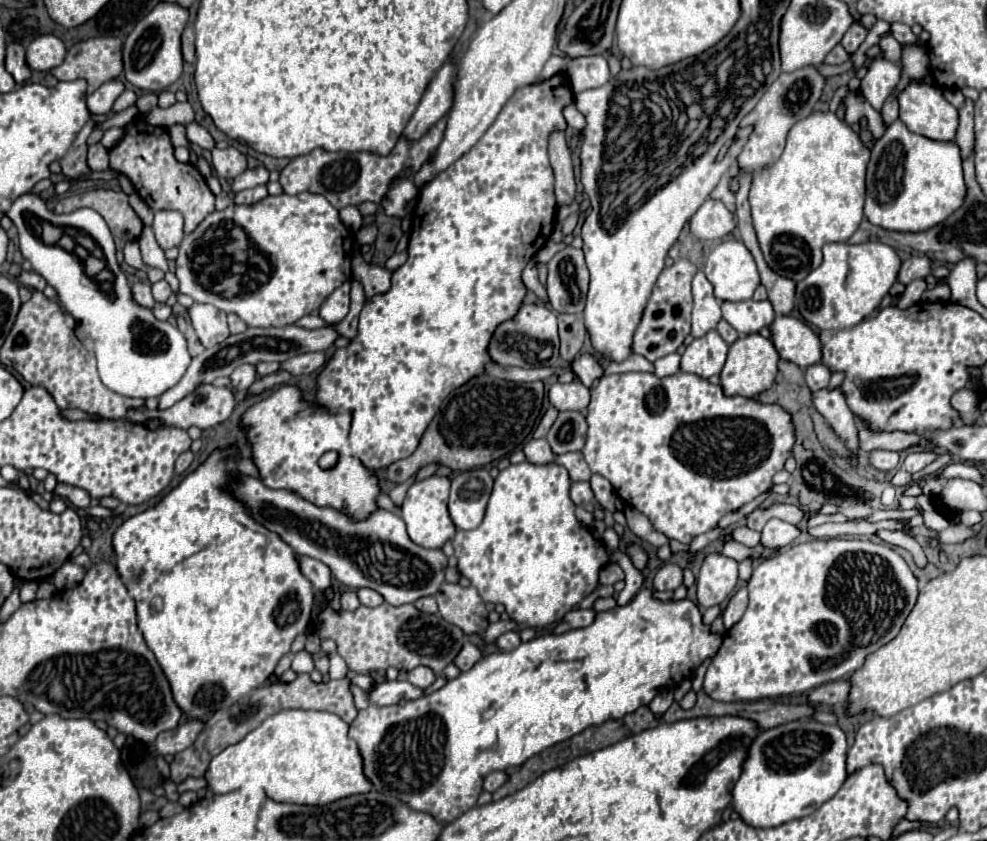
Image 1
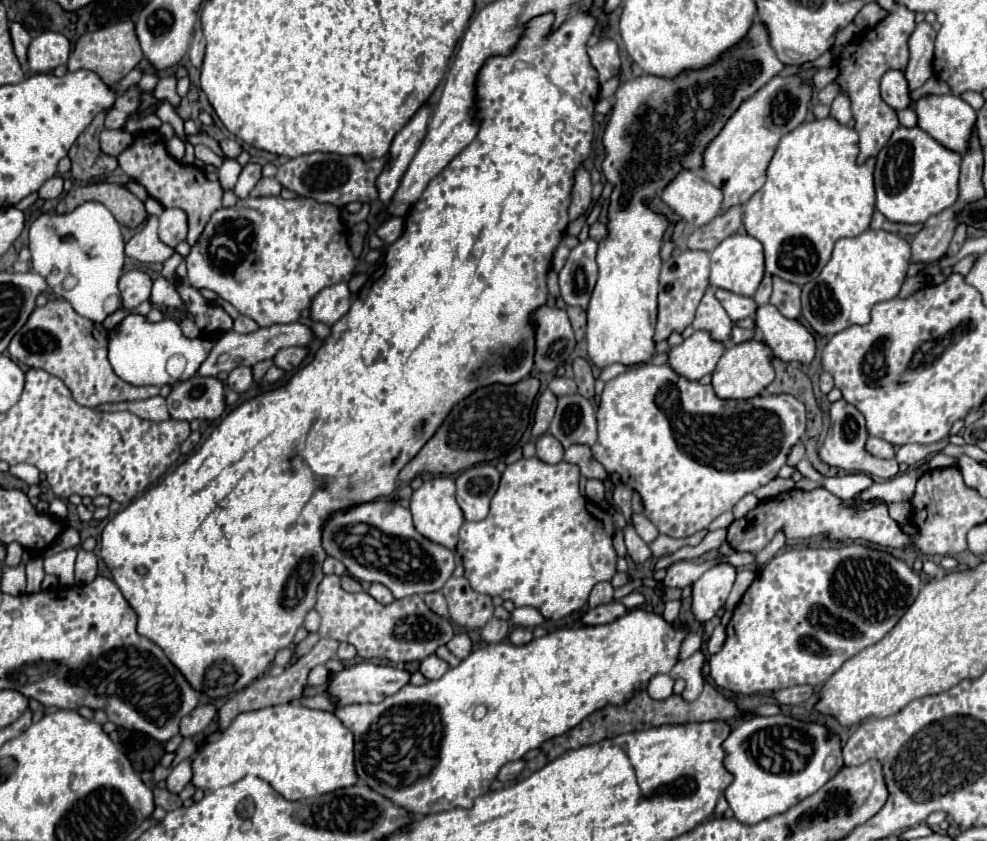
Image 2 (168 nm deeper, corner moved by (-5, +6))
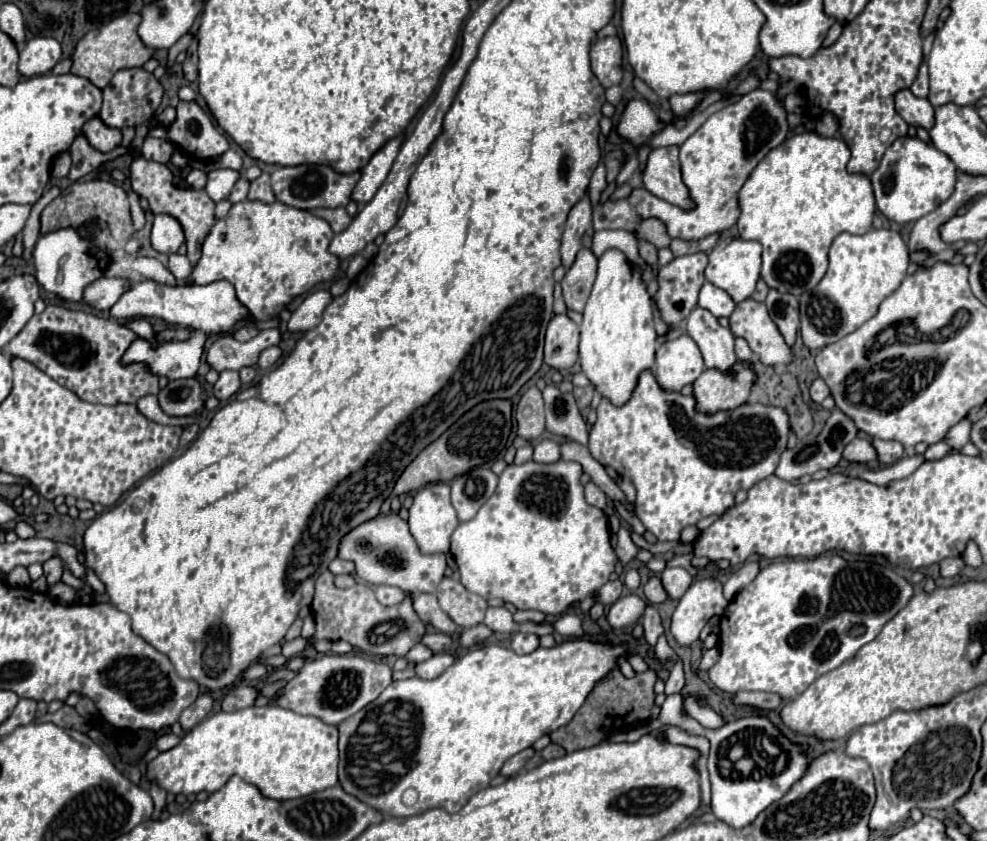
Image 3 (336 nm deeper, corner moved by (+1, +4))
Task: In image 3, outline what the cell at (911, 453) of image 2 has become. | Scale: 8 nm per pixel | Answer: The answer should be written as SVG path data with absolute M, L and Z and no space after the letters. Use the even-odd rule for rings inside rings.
M873 439L873 447L877 451L877 459L883 465L893 465L903 457L903 445L897 441L881 441L881 439Z

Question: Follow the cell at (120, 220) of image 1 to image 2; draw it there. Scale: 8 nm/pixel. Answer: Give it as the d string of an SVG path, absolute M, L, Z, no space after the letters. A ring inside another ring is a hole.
M93 183L85 187L77 187L61 197L57 203L57 213L69 213L81 203L87 201L99 201L103 203L113 217L117 219L119 225L125 227L139 227L147 219L147 211L143 207L143 201L139 201L133 193L129 193L125 187L117 183Z

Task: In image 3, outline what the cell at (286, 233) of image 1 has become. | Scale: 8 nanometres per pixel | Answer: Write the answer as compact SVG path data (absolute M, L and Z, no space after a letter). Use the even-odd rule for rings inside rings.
M241 201L229 209L227 217L217 219L211 227L201 247L201 259L191 271L191 281L197 285L209 285L219 279L229 281L237 291L237 299L241 301L241 305L245 305L249 315L255 321L269 321L279 317L279 313L287 309L287 305L291 305L295 297L305 295L319 283L335 279L339 271L339 257L329 253L331 241L333 231L329 223L309 211L289 207L281 201L269 205L261 201Z

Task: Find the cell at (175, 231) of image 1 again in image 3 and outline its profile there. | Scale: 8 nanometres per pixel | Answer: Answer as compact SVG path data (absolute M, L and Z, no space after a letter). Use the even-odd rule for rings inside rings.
M165 213L155 215L153 229L151 229L151 245L159 253L175 253L179 245L183 243L183 229L175 217L169 217Z

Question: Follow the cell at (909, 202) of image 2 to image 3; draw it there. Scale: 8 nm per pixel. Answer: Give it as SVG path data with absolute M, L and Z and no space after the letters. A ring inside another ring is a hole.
M901 137L885 151L879 167L871 173L877 209L899 225L913 223L947 201L955 189L957 167L953 161L919 137Z

